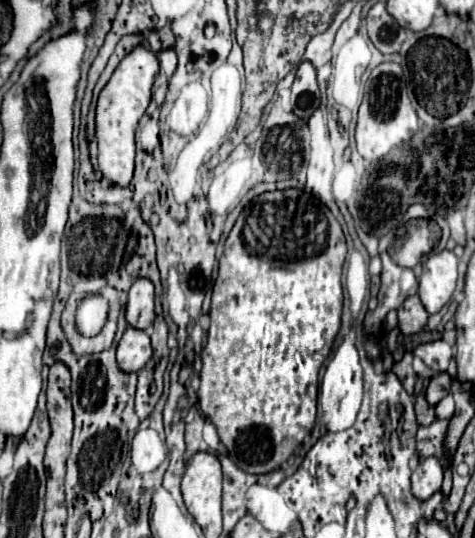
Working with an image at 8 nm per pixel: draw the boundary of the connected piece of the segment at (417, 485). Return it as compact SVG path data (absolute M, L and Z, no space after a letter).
M429 457L425 461L419 461L417 469L411 475L413 495L419 501L427 501L435 491L441 489L441 481L443 481L443 469L439 459Z

